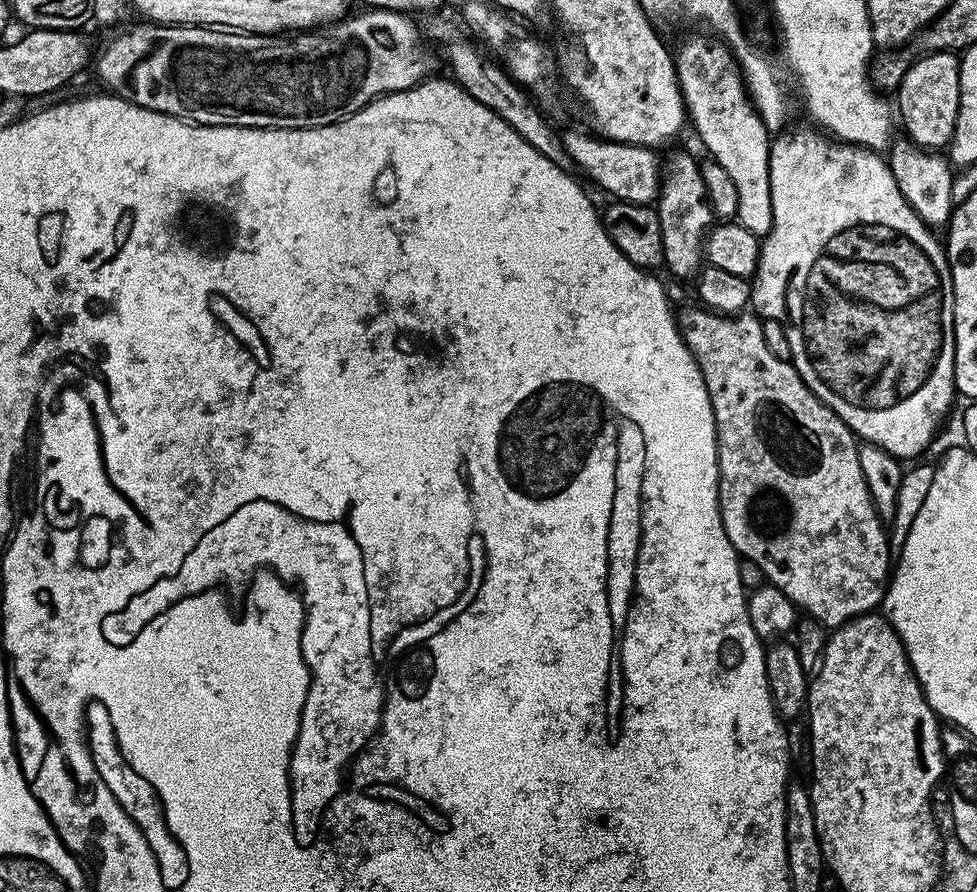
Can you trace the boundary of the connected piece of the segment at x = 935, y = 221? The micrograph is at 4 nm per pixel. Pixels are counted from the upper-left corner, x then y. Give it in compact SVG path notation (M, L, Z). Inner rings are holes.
M907 138L892 144L892 153L887 153L888 166L894 174L898 190L906 198L908 205L922 218L922 222L933 230L940 230L952 219L954 207L954 168L943 155L927 148L919 148Z

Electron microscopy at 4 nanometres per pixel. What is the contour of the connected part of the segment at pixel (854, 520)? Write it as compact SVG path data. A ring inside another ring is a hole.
M703 307L688 308L684 313L679 313L678 327L686 346L692 351L693 358L704 375L706 390L710 394L710 402L714 410L714 422L716 423L716 453L718 454L718 466L720 467L720 517L722 526L730 538L730 542L736 547L737 553L743 559L756 562L764 572L767 583L778 586L786 598L796 603L797 609L804 608L811 619L817 620L829 630L841 628L847 620L856 616L866 616L875 613L884 603L884 591L888 588L890 579L890 556L888 560L888 536L884 533L885 525L882 523L874 502L870 498L870 490L866 486L866 478L862 478L862 465L858 462L857 437L830 410L808 389L806 382L797 374L796 368L791 362L782 358L774 358L766 347L764 337L764 325L761 317L756 314L737 314L726 316Z

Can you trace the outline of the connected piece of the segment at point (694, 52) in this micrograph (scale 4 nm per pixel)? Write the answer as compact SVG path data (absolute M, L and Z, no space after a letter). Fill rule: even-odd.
M692 36L675 53L676 77L680 83L680 93L684 99L684 110L687 119L696 127L702 143L708 147L707 155L730 174L734 181L734 190L738 190L738 206L735 219L750 234L765 237L772 229L772 199L770 198L770 166L768 165L768 150L770 147L770 133L752 105L747 88L744 87L744 75L740 73L731 48L719 38L708 36Z

